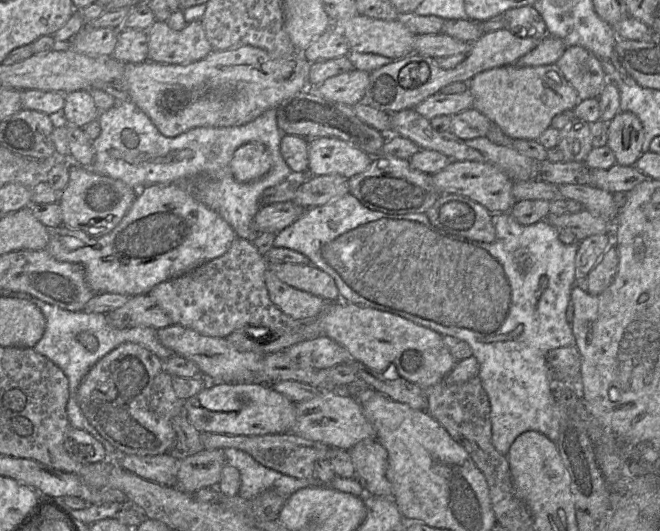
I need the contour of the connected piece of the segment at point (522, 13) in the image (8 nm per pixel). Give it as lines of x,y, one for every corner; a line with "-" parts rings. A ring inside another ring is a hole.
522,6
503,13
505,28
521,37
542,38
547,34
545,22
533,6

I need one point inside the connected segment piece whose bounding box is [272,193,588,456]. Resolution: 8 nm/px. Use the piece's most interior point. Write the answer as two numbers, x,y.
507,299

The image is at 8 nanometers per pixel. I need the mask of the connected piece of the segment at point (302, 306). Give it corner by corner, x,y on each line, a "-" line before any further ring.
268,268
265,271
265,284
272,303
295,320
314,318
328,304
321,297
284,283

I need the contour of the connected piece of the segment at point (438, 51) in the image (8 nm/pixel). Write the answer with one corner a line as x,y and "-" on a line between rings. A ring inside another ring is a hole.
418,34
414,39
414,52
432,58
468,54
470,44
446,34

